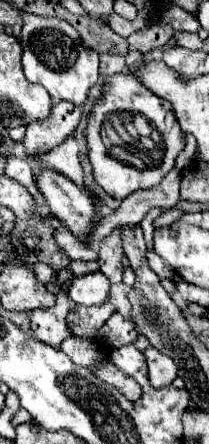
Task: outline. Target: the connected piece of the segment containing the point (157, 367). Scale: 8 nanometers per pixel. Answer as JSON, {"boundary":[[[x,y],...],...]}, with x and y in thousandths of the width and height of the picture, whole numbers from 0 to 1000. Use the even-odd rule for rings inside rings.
{"boundary":[[[699,784],[689,797],[708,806],[708,833],[718,833],[727,869],[775,874],[775,869],[823,865],[823,856],[852,847],[852,829],[823,815],[823,806],[804,806],[794,797],[766,797],[756,788],[727,788],[727,784]]]}

